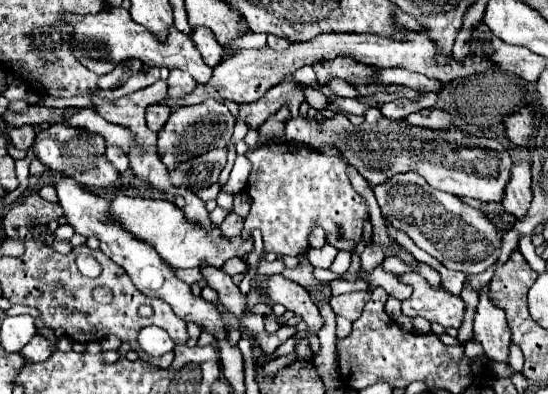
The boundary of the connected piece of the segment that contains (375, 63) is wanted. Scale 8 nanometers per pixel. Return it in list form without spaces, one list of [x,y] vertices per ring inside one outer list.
[[[407,31],[407,35],[403,39],[389,39],[389,37],[379,37],[379,35],[317,35],[317,39],[309,39],[305,43],[291,43],[285,51],[275,51],[271,47],[241,49],[235,55],[225,57],[223,63],[219,63],[213,69],[213,77],[207,85],[199,85],[185,99],[179,99],[179,101],[165,99],[165,103],[173,111],[183,105],[203,103],[205,99],[253,103],[253,101],[261,99],[265,95],[265,91],[275,87],[285,75],[295,73],[299,67],[313,65],[317,61],[325,61],[325,59],[333,59],[333,57],[341,57],[341,55],[355,57],[357,61],[371,65],[371,67],[379,67],[379,69],[403,67],[403,69],[421,73],[421,75],[435,79],[435,81],[441,81],[441,83],[449,83],[453,79],[483,73],[485,69],[493,67],[493,63],[489,63],[489,59],[481,59],[479,55],[473,55],[473,53],[463,59],[455,59],[453,55],[437,49],[437,45],[433,45],[433,39],[429,39],[429,35],[425,35],[425,31],[419,31],[419,33]]]

